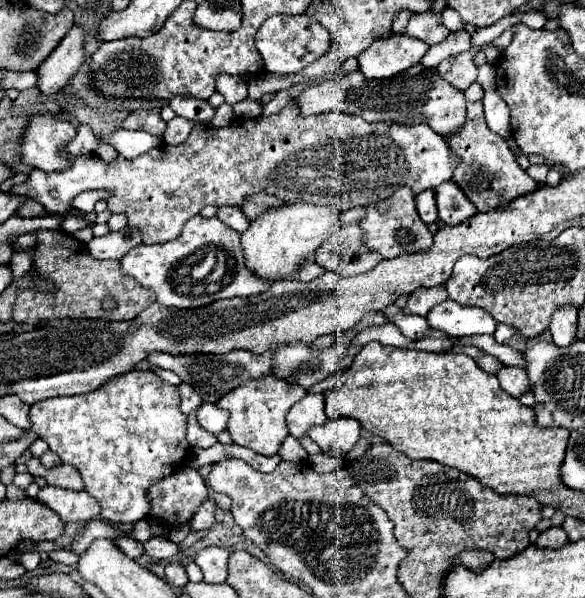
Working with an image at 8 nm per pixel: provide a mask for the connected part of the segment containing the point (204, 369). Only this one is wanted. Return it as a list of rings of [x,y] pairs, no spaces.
[[[156,351],[148,355],[148,361],[160,369],[174,371],[184,383],[188,383],[204,401],[216,403],[222,395],[244,383],[246,379],[264,377],[270,375],[272,359],[268,351],[264,355],[252,355],[250,351],[232,351],[224,355],[168,355],[162,351]]]

